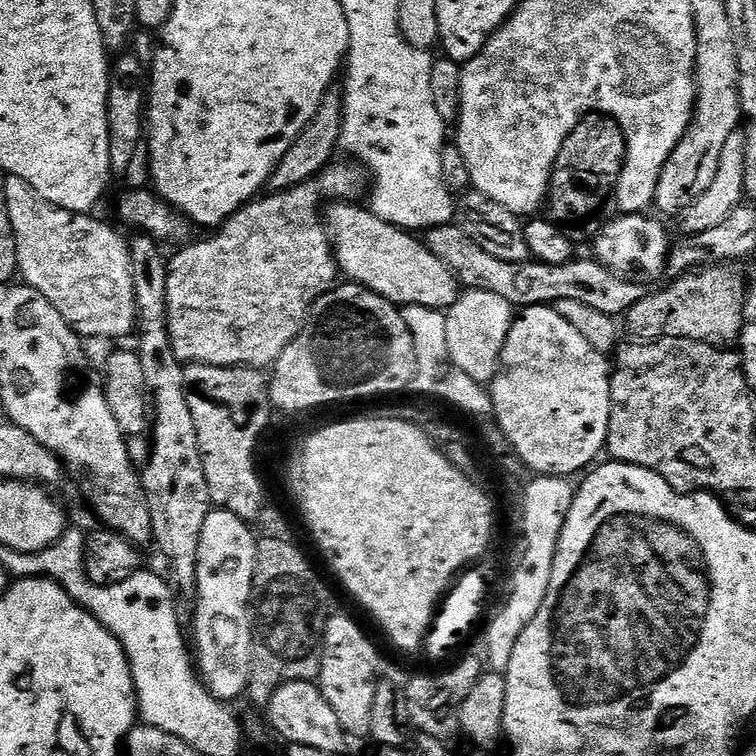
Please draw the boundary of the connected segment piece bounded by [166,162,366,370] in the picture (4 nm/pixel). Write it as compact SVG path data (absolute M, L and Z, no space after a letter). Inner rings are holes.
M333 162L327 168L323 168L312 180L307 180L302 186L294 186L285 192L273 192L261 195L259 198L247 203L235 212L230 219L209 240L197 239L186 248L179 249L169 259L168 277L166 278L166 306L168 307L168 333L172 349L178 359L185 365L195 366L197 364L208 364L211 368L255 368L257 370L268 370L275 365L276 360L290 346L293 338L304 329L304 319L314 306L318 298L337 287L338 265L336 256L332 252L332 245L328 238L328 230L322 219L322 209L326 202L356 202L359 196L366 192L366 172L359 163L344 162L339 164Z

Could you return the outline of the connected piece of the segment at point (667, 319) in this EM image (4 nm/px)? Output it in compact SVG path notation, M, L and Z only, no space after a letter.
M735 263L712 264L708 268L701 268L689 272L671 281L669 288L661 292L649 291L636 305L626 313L629 337L640 342L654 340L669 340L670 338L686 338L694 342L709 344L715 348L731 349L740 339L746 323L744 319L744 300L748 297L749 281L744 280L744 272Z

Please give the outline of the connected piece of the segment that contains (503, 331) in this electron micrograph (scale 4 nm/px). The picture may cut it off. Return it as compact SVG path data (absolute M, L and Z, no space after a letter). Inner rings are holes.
M468 290L446 312L446 346L454 366L479 384L491 385L500 371L500 355L512 329L514 309L506 298L486 290Z

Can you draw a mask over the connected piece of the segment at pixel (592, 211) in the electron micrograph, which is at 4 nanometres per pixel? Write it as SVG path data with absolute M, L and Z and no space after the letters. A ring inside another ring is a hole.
M601 112L586 113L578 122L578 126L570 130L566 142L562 142L562 150L558 150L558 158L552 167L552 180L548 183L546 218L551 224L564 231L572 239L573 245L580 246L583 240L595 241L599 236L601 228L610 216L607 204L610 204L613 199L620 171L624 169L625 158L626 142L622 134L622 126L618 126L614 117Z

